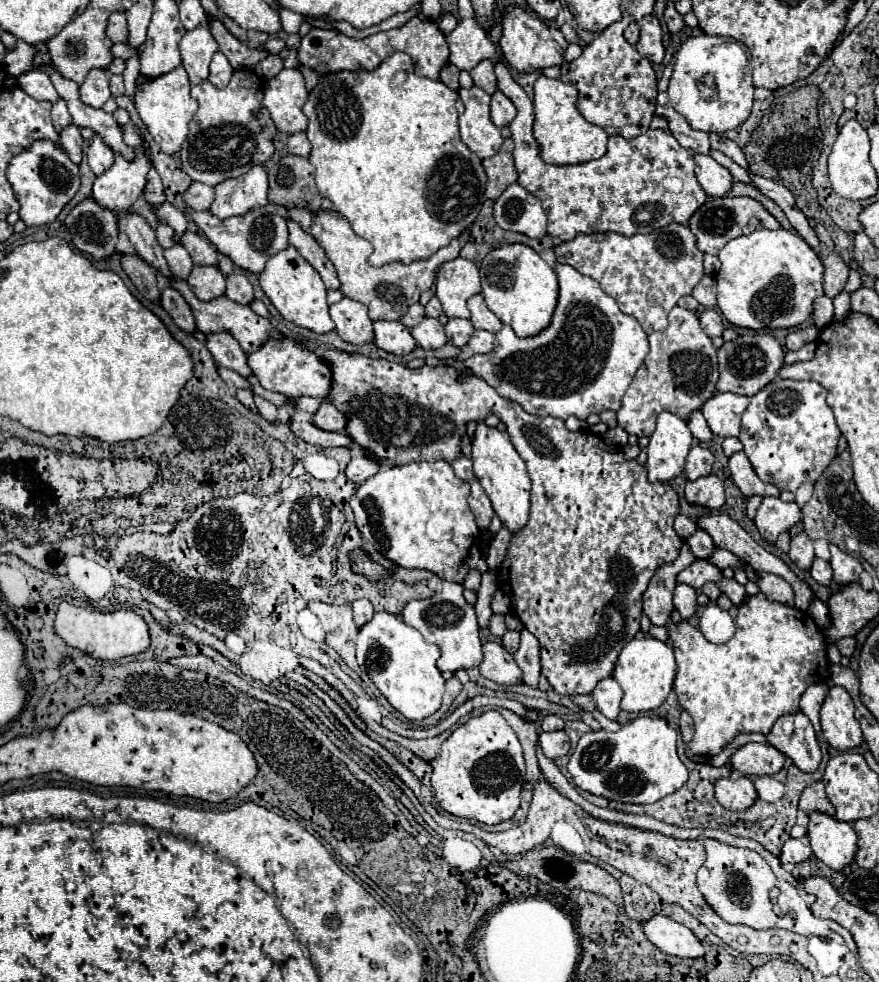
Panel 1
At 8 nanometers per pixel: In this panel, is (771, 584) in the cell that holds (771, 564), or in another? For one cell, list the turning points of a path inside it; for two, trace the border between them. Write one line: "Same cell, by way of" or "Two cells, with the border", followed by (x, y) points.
Two cells, with the border (755, 571), (759, 570), (760, 572), (776, 574), (776, 576), (781, 576), (784, 580), (787, 580), (793, 588), (795, 607)

